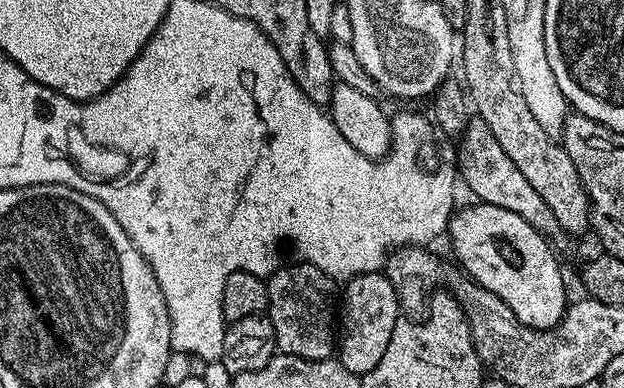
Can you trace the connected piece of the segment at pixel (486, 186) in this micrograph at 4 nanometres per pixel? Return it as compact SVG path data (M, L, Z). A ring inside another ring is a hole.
M474 117L466 123L461 130L458 143L458 163L457 170L460 172L460 179L470 186L470 191L474 194L475 200L487 203L488 205L500 205L500 209L512 209L512 213L520 213L528 225L532 225L541 235L546 236L547 240L554 241L557 235L563 234L561 225L552 217L552 209L544 205L544 197L528 185L528 180L524 178L524 173L516 169L512 162L512 157L504 153L500 141L496 141L492 129L484 125L484 121ZM462 170L462 171L461 171Z

